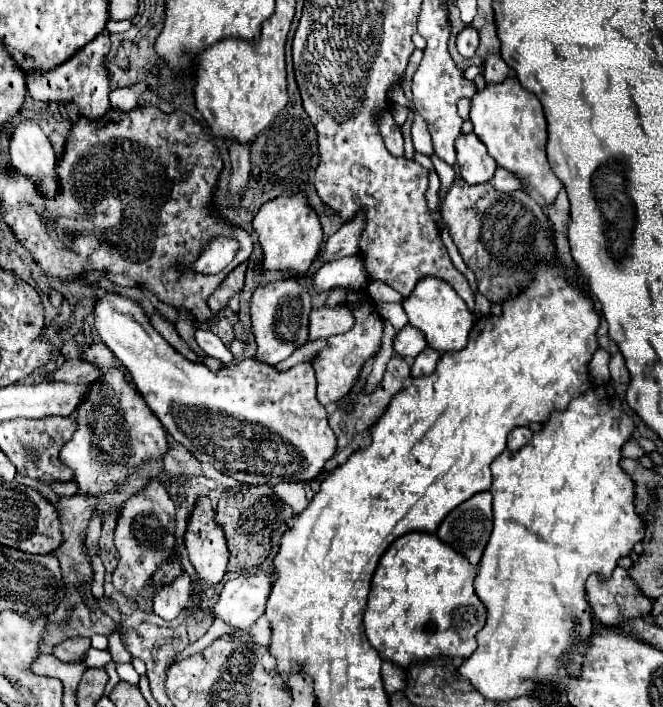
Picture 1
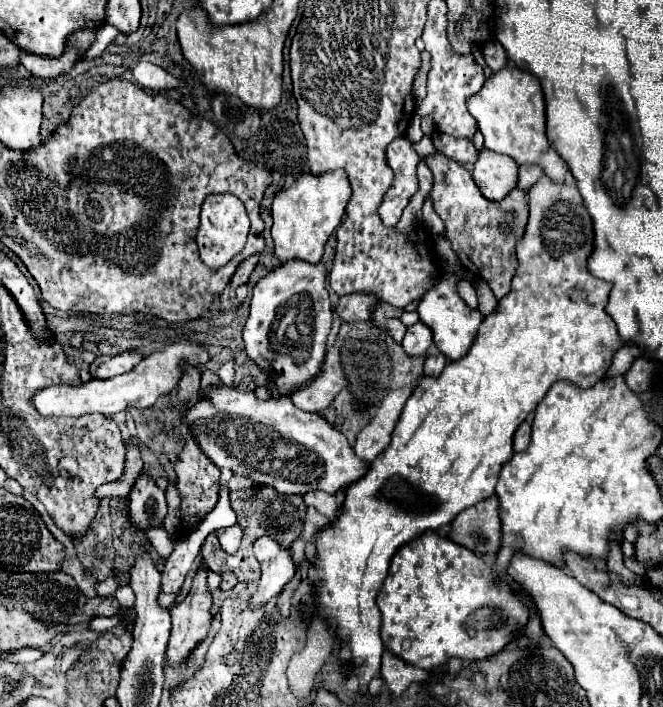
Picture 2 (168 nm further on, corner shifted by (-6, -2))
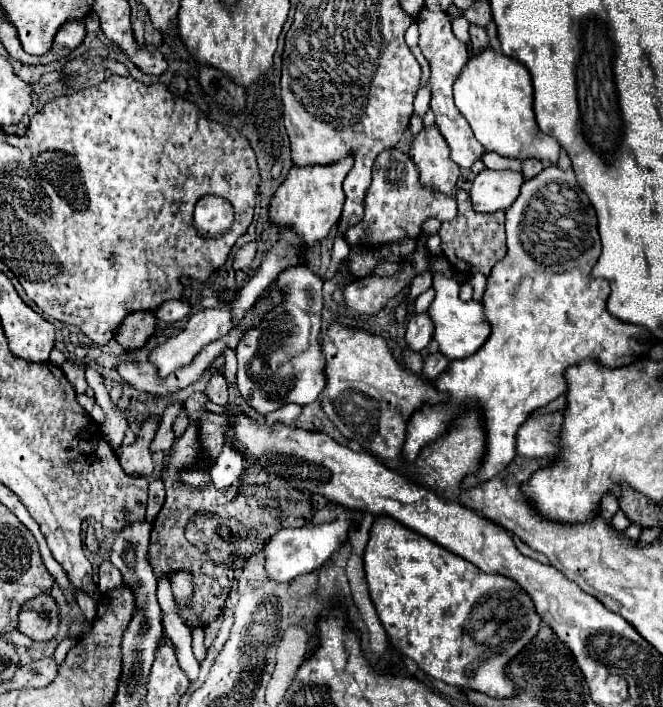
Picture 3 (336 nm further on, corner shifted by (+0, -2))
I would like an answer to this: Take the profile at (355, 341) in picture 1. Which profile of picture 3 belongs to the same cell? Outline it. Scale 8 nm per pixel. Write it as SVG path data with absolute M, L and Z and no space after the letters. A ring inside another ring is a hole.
M287 404L287 406L281 406L281 410L275 410L273 414L265 414L265 422L271 426L271 424L291 424L295 422L295 418L301 414L301 406L297 404Z

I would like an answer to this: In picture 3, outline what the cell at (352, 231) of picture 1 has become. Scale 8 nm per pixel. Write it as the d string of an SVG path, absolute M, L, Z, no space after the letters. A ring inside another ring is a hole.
M297 266L297 268L281 272L281 276L275 280L275 284L285 292L285 300L267 314L267 318L261 322L261 326L249 330L235 350L237 362L239 362L239 368L237 368L239 392L247 400L247 404L259 414L279 410L287 402L305 406L309 402L315 402L319 398L321 390L325 388L325 372L323 372L325 358L323 358L321 346L319 346L321 308L323 308L321 286L323 286L323 282L309 268Z

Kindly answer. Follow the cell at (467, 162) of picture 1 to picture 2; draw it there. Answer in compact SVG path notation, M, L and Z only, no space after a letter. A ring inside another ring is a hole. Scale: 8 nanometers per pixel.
M481 148L471 176L485 198L501 200L511 188L515 188L517 168L519 166L511 158Z

